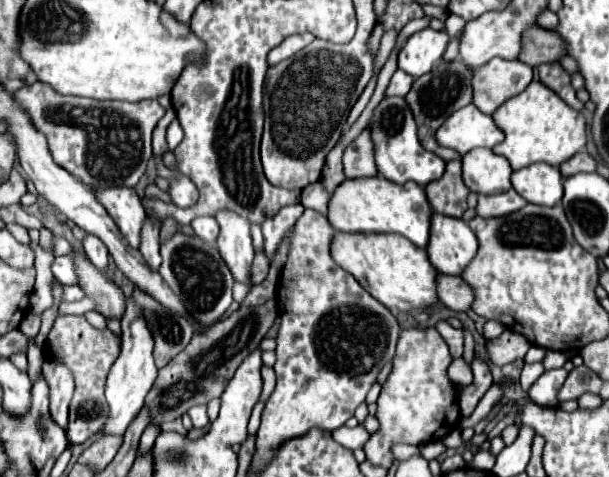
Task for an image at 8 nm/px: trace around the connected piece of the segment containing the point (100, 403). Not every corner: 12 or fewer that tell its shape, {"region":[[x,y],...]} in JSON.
{"region":[[84,315],[55,319],[46,355],[66,363],[76,389],[68,441],[106,419],[104,385],[120,337]]}

